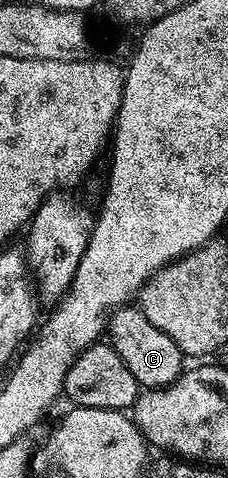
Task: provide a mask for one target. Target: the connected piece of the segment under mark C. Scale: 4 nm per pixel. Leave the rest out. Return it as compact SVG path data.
M124 305L114 308L109 315L109 342L111 347L125 361L129 373L139 382L140 388L160 388L170 385L184 370L185 356L179 346L157 325L152 325L149 317L139 311L138 306Z

